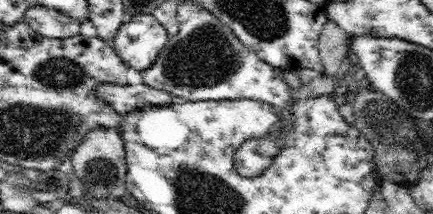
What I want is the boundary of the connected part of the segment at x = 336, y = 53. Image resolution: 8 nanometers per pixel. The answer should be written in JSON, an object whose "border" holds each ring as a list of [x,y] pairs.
{"border":[[[328,20],[319,37],[319,56],[323,65],[321,74],[335,77],[347,64],[348,34],[337,23]]]}

